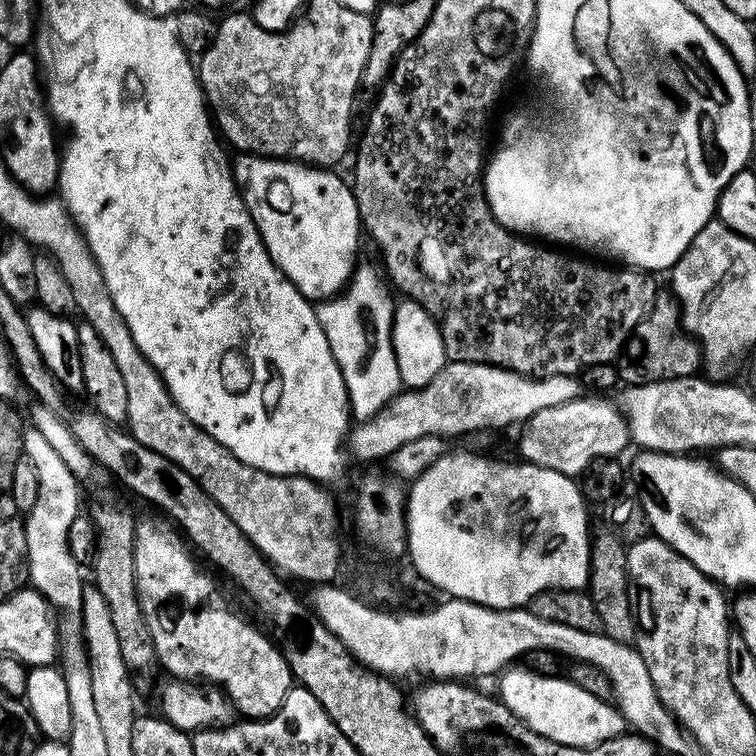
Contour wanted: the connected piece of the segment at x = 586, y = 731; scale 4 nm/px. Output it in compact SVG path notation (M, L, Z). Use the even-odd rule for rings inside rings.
M520 666L509 667L499 677L498 696L538 735L571 748L590 748L625 731L626 721L611 703L600 701L569 678L559 680L556 676L539 676L536 672L516 667Z

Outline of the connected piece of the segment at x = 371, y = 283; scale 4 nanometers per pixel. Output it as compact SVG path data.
M366 266L353 271L342 293L319 303L316 308L316 317L347 388L349 409L357 421L372 419L402 386L392 348L394 308L377 274Z

